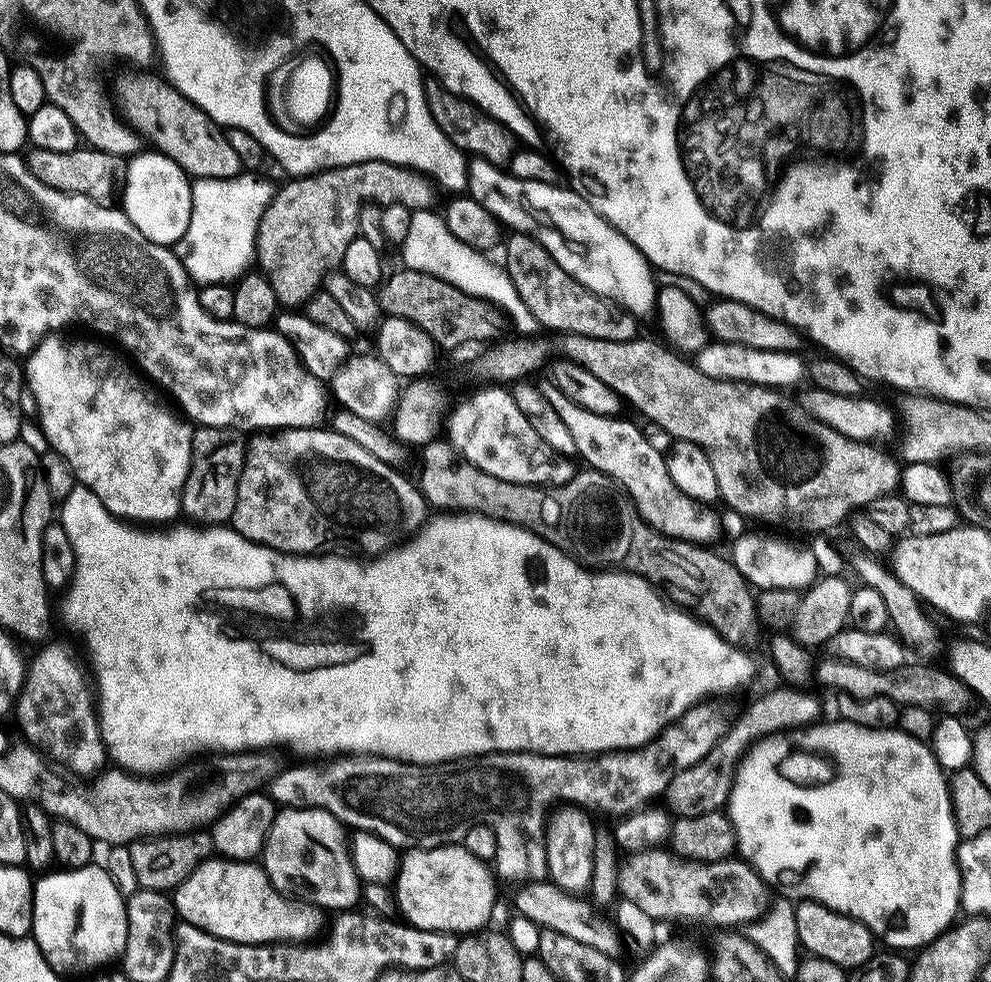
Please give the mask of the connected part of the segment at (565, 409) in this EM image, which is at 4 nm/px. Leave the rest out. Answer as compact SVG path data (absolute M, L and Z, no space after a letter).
M555 388L547 391L547 397L551 405L554 406L555 413L558 414L562 422L566 423L566 428L570 430L571 438L574 440L578 456L582 456L593 471L602 472L613 478L621 489L624 489L628 496L636 504L640 517L654 530L662 535L672 536L674 539L686 541L686 543L699 544L703 546L715 545L714 542L720 536L720 516L707 503L699 500L692 500L674 484L667 470L665 453L656 449L646 437L640 433L640 428L636 424L631 424L628 420L620 420L621 417L594 414L582 406L578 406L574 401L566 398L561 391Z

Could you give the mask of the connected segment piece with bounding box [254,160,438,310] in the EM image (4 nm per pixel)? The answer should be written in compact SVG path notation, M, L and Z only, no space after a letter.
M371 160L370 162L358 162L357 164L347 164L341 168L327 168L324 172L315 172L312 176L297 176L287 181L289 184L280 184L276 189L276 195L268 206L266 206L265 213L262 214L260 225L258 226L256 236L256 254L254 257L255 263L260 264L259 271L263 276L268 279L270 286L274 290L276 295L277 305L283 306L288 310L296 310L301 306L308 303L308 299L313 296L316 292L321 291L322 285L327 281L328 277L333 272L340 268L342 258L346 254L346 246L350 246L350 242L360 230L360 208L365 202L371 202L379 204L381 206L387 206L389 204L401 204L407 208L413 210L428 210L433 207L432 204L436 200L436 190L438 191L437 185L433 183L428 176L423 172L416 172L413 168L401 168L398 164L391 164L390 162L382 162L381 160Z

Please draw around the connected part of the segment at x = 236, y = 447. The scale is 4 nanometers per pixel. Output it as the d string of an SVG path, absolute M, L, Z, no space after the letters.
M200 426L193 431L192 461L184 490L180 493L180 506L185 517L206 526L224 526L231 521L238 498L238 478L242 474L245 447L245 437L235 428Z

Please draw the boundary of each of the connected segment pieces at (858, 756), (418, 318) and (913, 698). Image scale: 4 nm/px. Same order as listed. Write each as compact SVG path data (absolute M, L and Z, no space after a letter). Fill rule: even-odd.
M843 718L832 720L829 724L824 723L795 727L787 734L781 731L764 736L755 741L740 757L726 805L728 821L736 832L736 852L739 859L745 860L764 879L765 884L773 889L781 888L785 897L796 902L813 900L830 910L846 914L865 924L877 941L885 940L889 949L919 950L931 944L943 932L947 932L957 919L956 912L961 911L960 867L956 865L958 829L952 813L946 773L925 741L910 738L910 734L900 731L899 727L867 728Z
M407 266L401 267L401 272L391 276L392 273L378 289L381 309L387 315L414 322L414 326L426 330L426 334L430 334L430 338L441 349L456 348L467 340L499 341L505 335L506 316L491 301L478 296L467 296L458 290L458 286L450 286L450 282L442 282L442 278L410 270Z
M827 658L814 668L814 676L828 688L837 688L845 692L845 697L853 700L873 700L874 698L890 698L901 706L922 706L939 710L944 714L964 714L974 703L972 691L964 683L953 676L951 671L943 667L931 668L928 664L912 664L905 662L901 668L889 672L882 670L866 670L866 666L854 666L854 662ZM944 671L944 672L943 672Z

